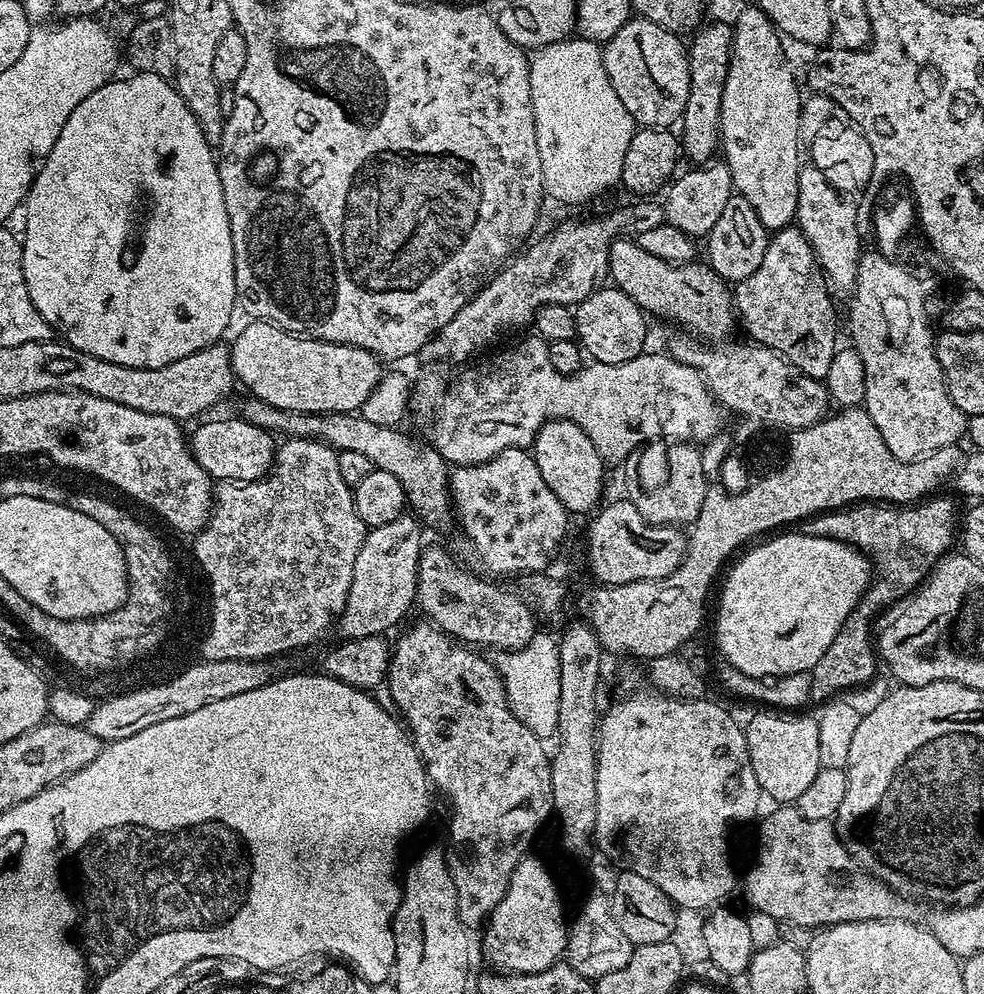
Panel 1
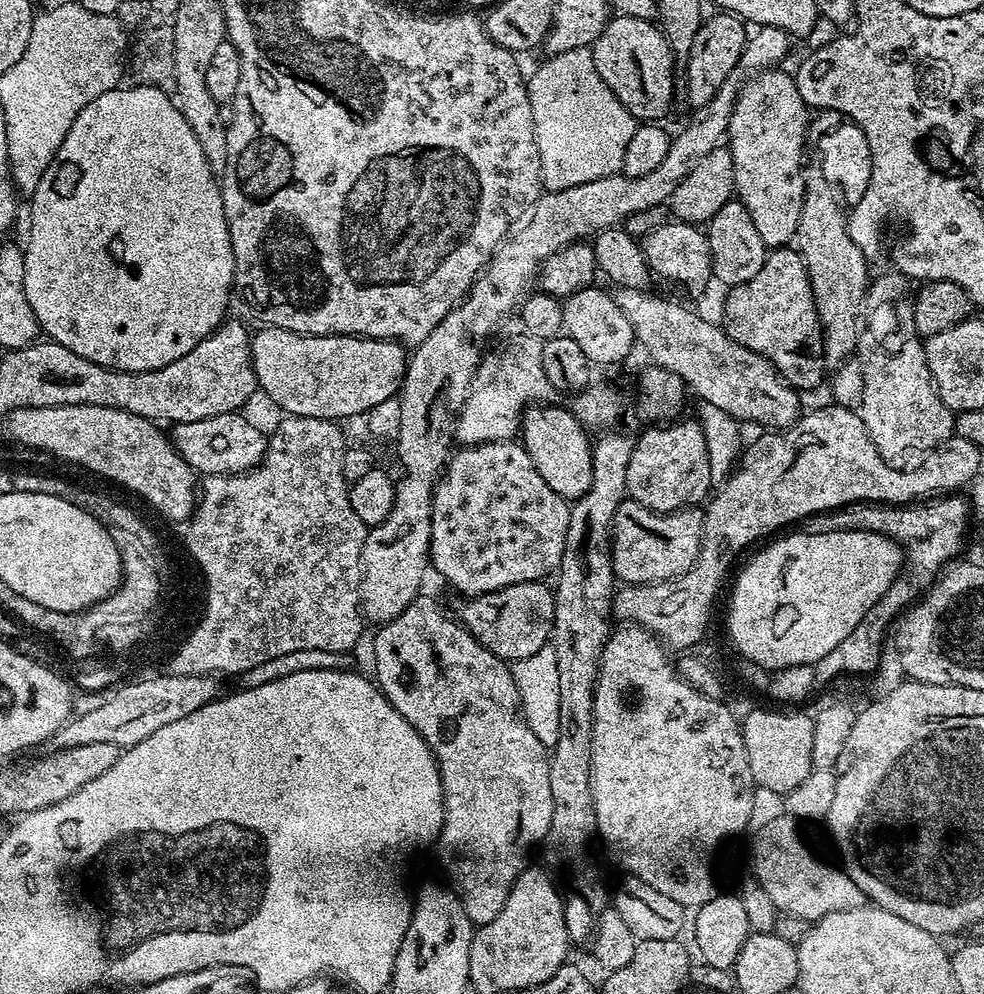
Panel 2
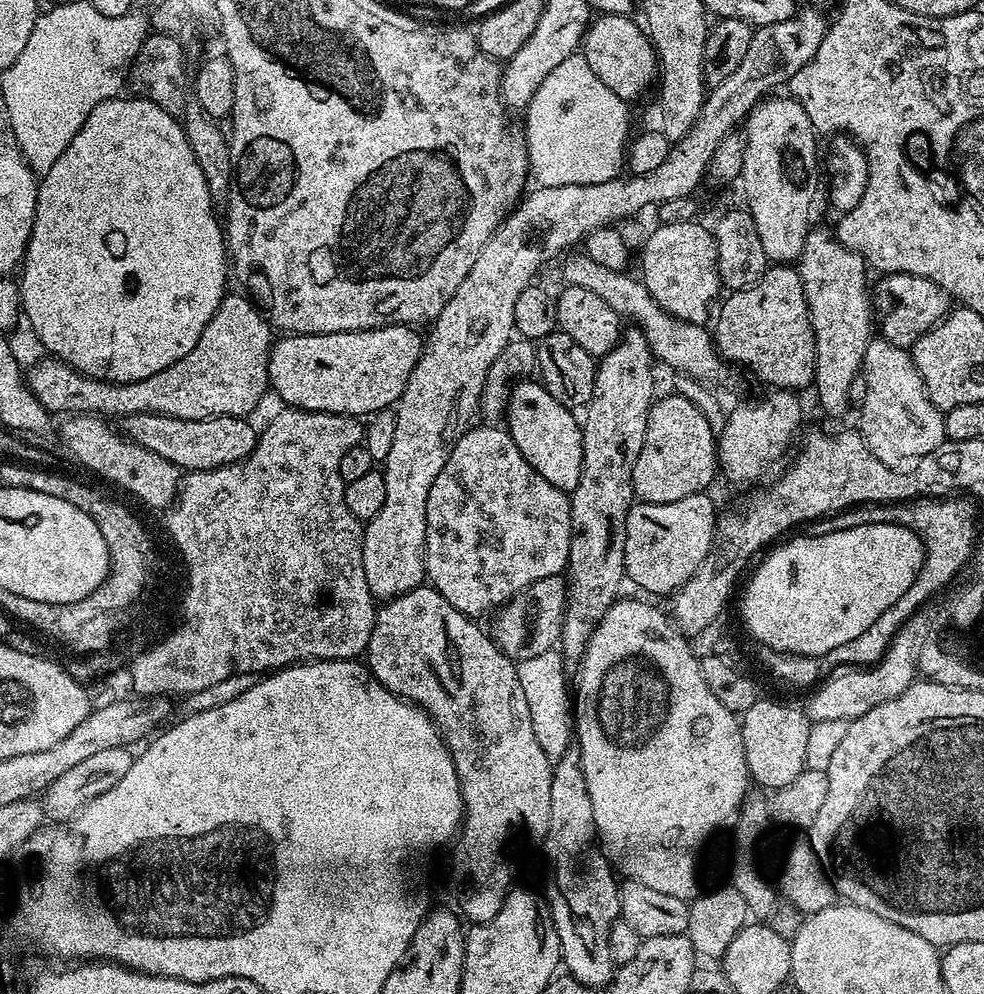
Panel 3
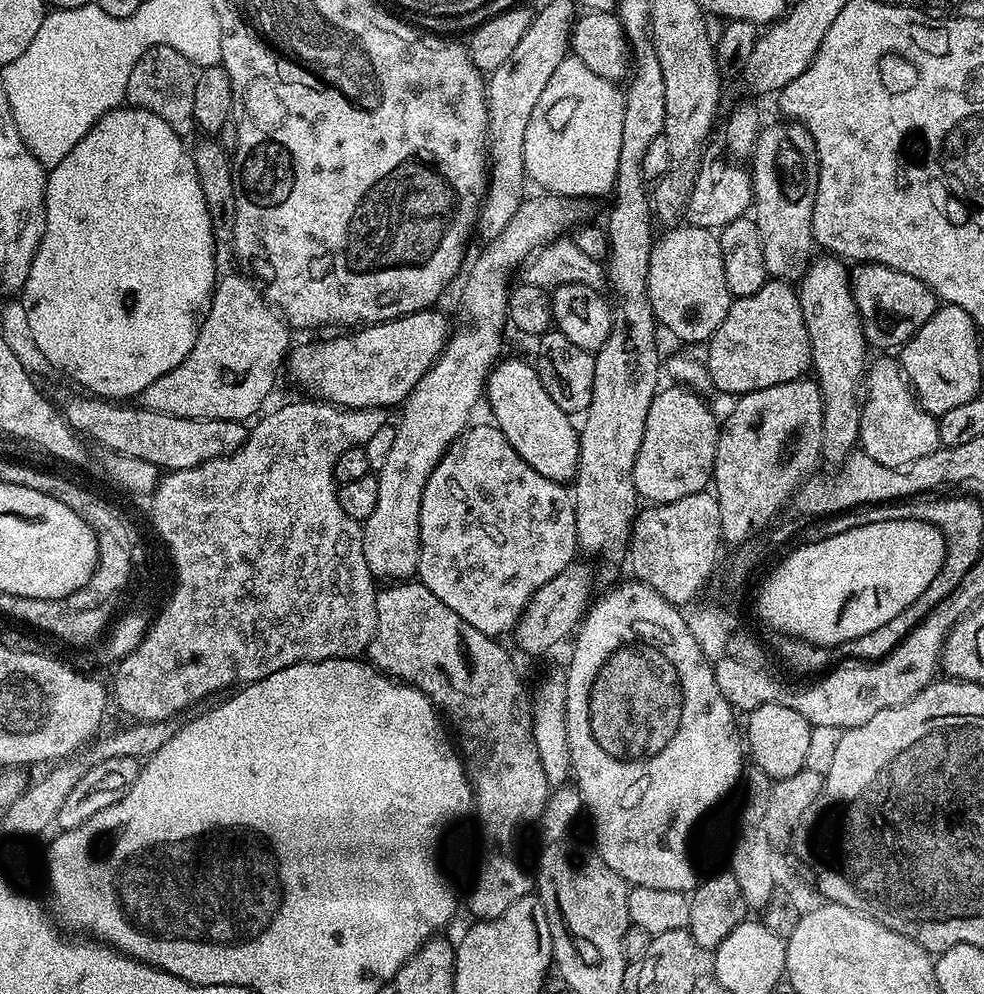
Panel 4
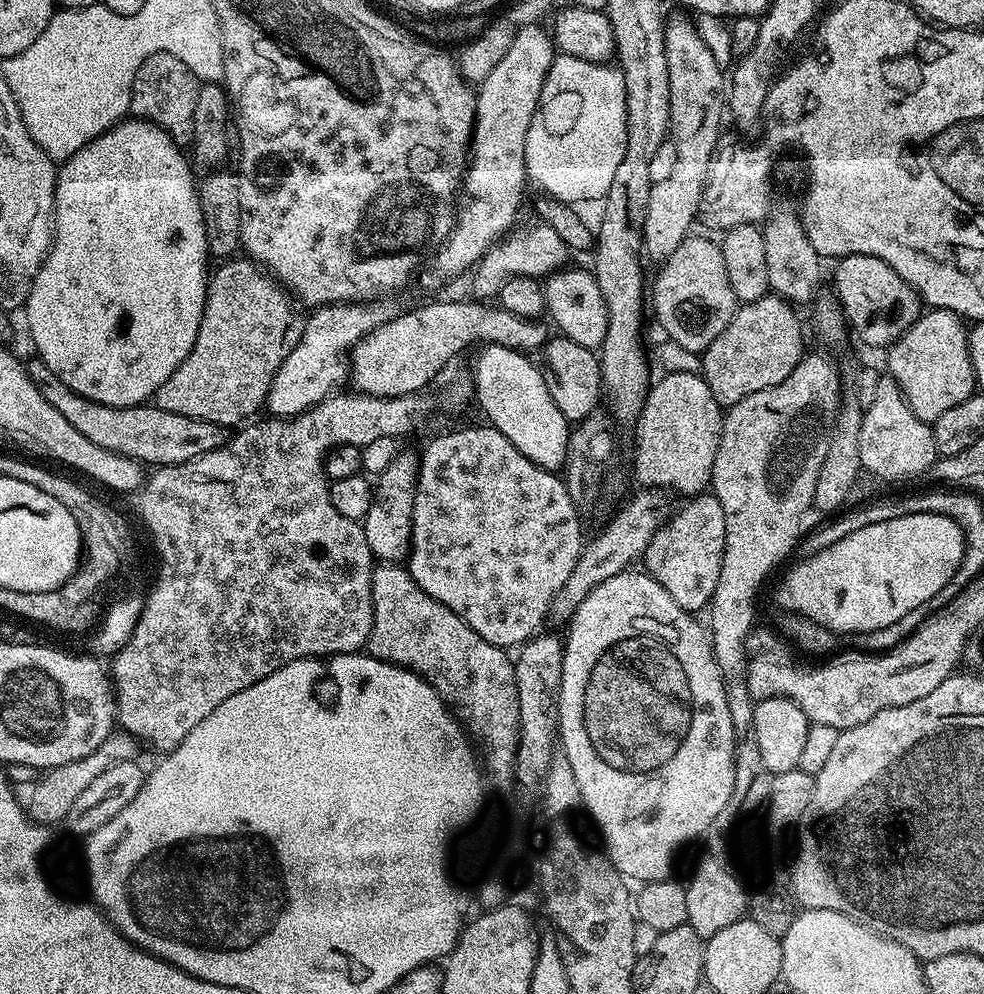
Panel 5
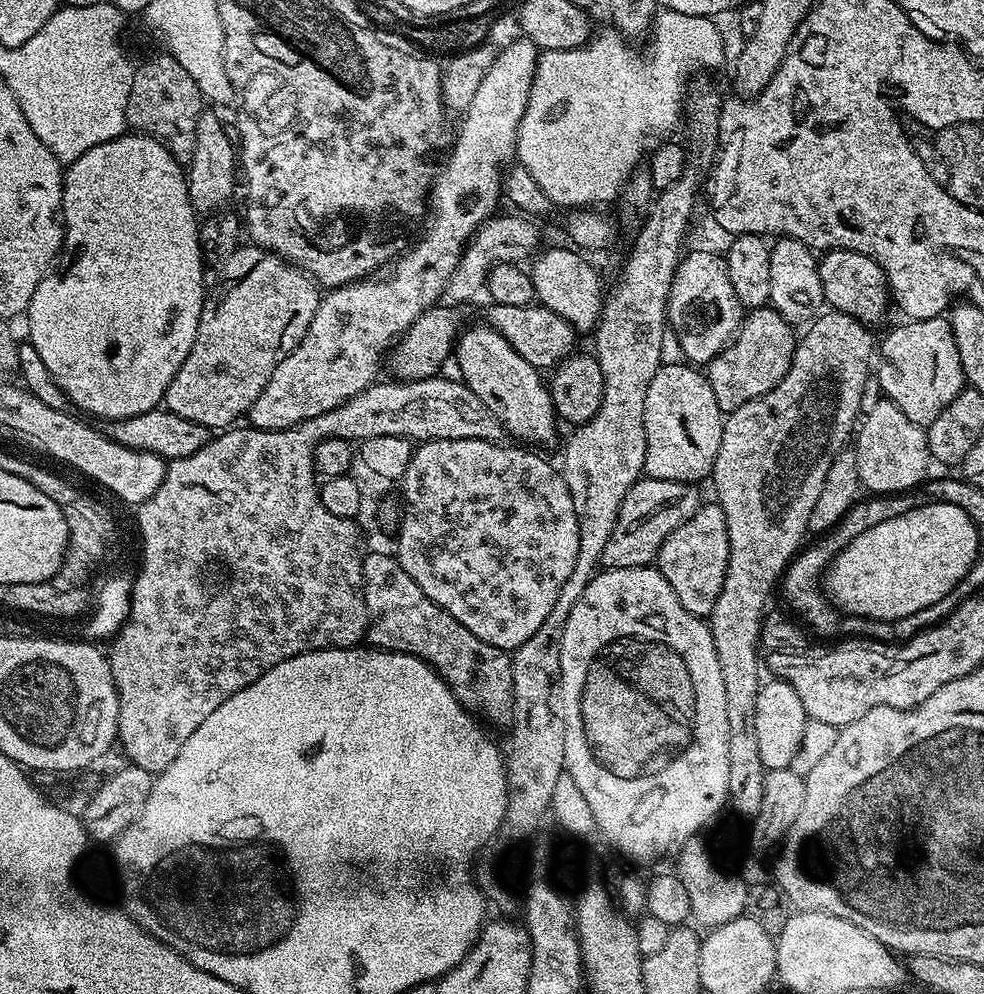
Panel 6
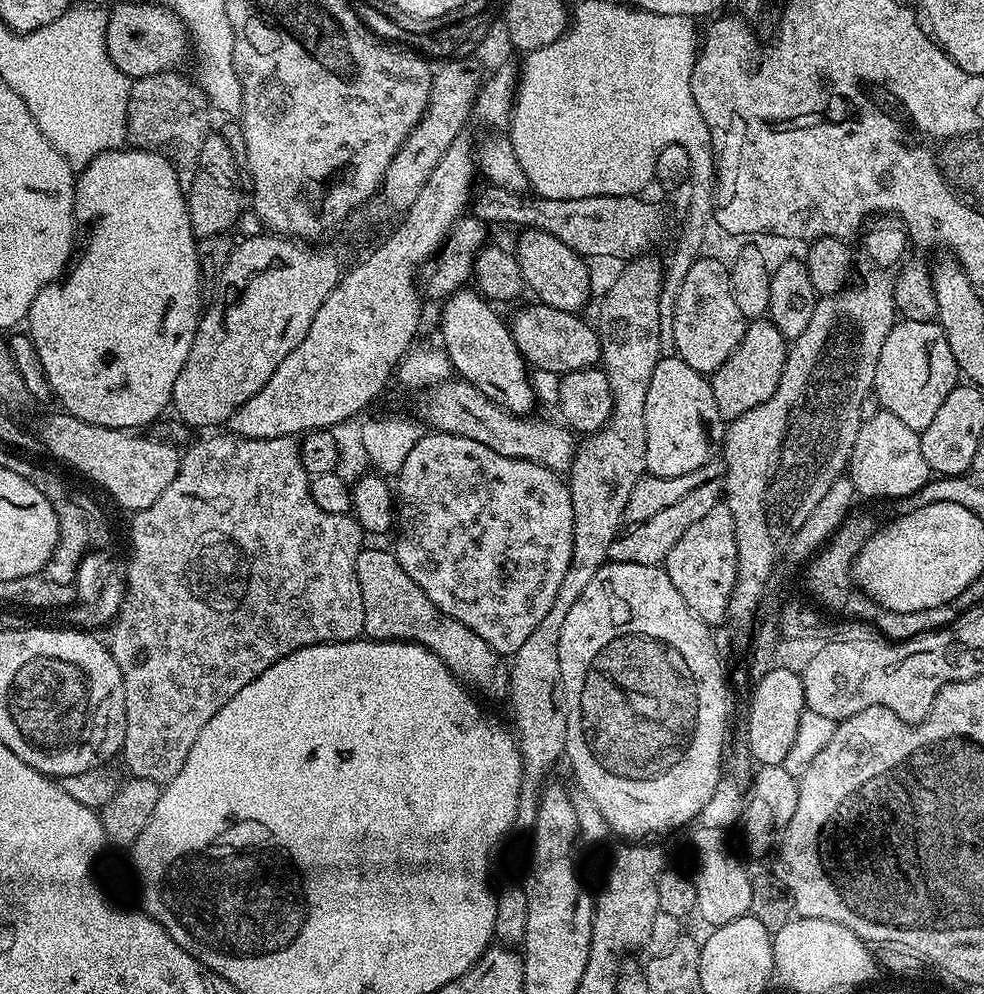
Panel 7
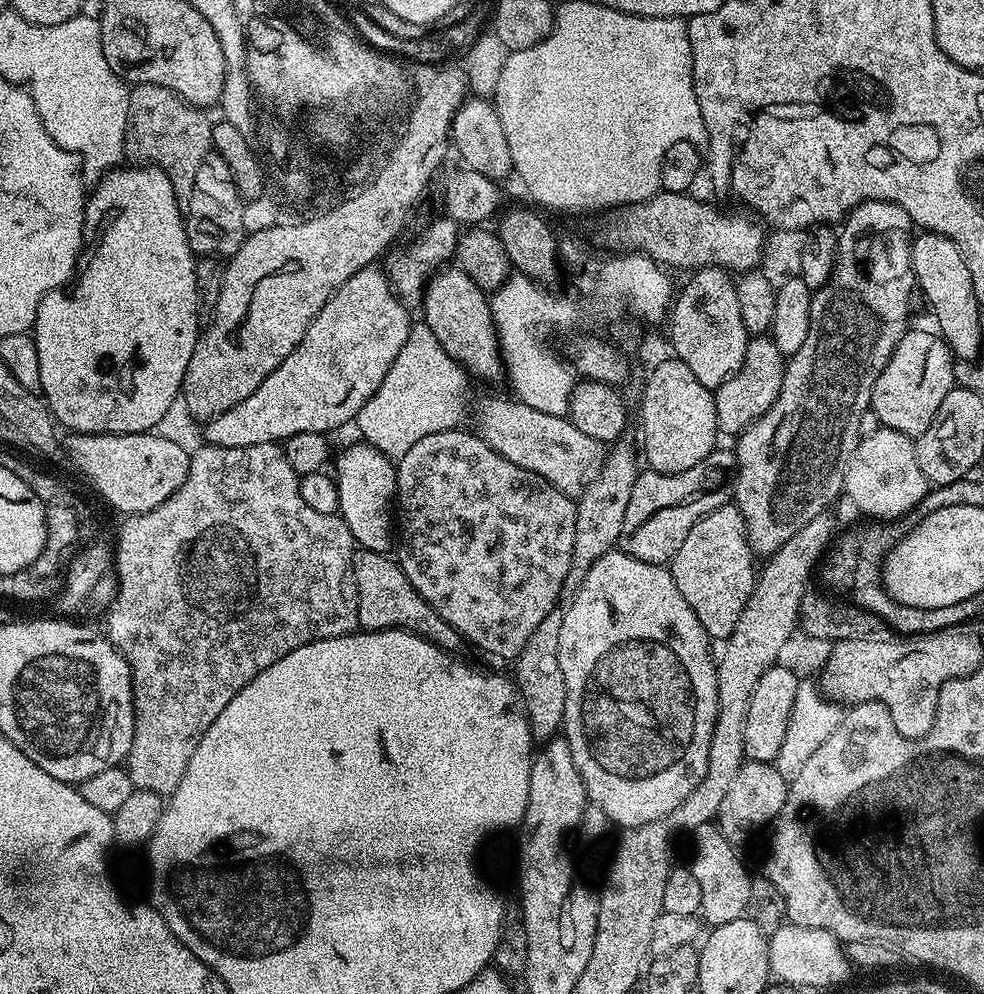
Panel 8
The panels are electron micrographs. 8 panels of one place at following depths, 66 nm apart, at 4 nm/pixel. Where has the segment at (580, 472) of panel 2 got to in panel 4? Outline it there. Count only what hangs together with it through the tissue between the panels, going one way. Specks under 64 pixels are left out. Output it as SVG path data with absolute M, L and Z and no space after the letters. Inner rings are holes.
M501 359L493 367L486 381L486 404L492 407L491 419L500 432L542 474L554 482L567 485L576 479L576 467L580 461L580 438L573 417L564 412L546 394L546 386L538 378L535 367L524 360Z

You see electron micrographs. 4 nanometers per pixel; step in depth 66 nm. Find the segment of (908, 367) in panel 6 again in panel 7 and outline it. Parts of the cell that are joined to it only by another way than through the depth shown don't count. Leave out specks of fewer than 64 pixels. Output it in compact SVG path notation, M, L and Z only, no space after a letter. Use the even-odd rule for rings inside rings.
M901 319L892 325L890 334L886 334L886 342L882 346L882 354L878 354L878 370L874 370L872 392L875 393L883 411L894 414L910 430L922 433L934 419L934 414L946 402L946 394L954 390L958 383L958 369L954 362L954 353L950 351L950 342L946 342L946 334L936 320L914 322Z

